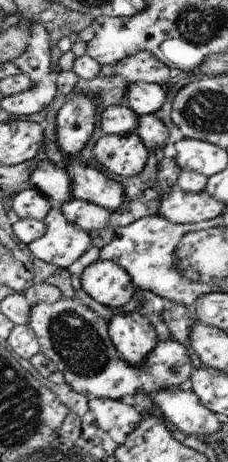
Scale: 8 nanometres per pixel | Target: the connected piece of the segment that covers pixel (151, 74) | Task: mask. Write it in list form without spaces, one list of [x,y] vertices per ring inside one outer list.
[[[137,51],[132,57],[124,58],[115,65],[115,70],[132,82],[165,85],[171,78],[171,69],[147,51]]]

